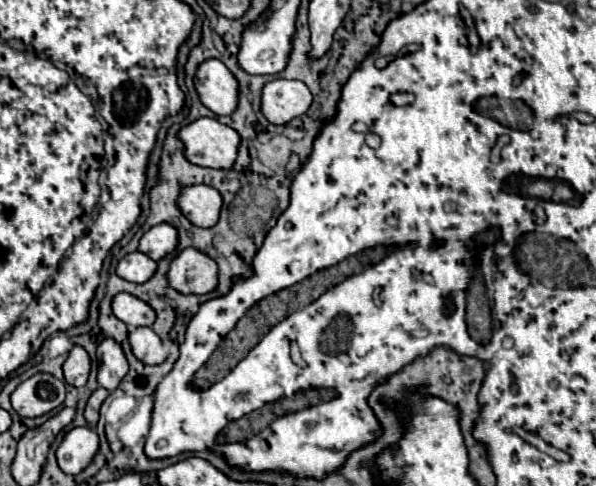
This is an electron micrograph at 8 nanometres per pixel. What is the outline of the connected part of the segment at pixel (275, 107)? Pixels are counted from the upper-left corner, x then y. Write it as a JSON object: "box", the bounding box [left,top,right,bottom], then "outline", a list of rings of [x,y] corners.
{"box":[261,79,313,125],"outline":[[[275,79],[265,83],[261,95],[261,111],[273,125],[287,125],[291,119],[303,115],[313,101],[311,91],[301,81]]]}

